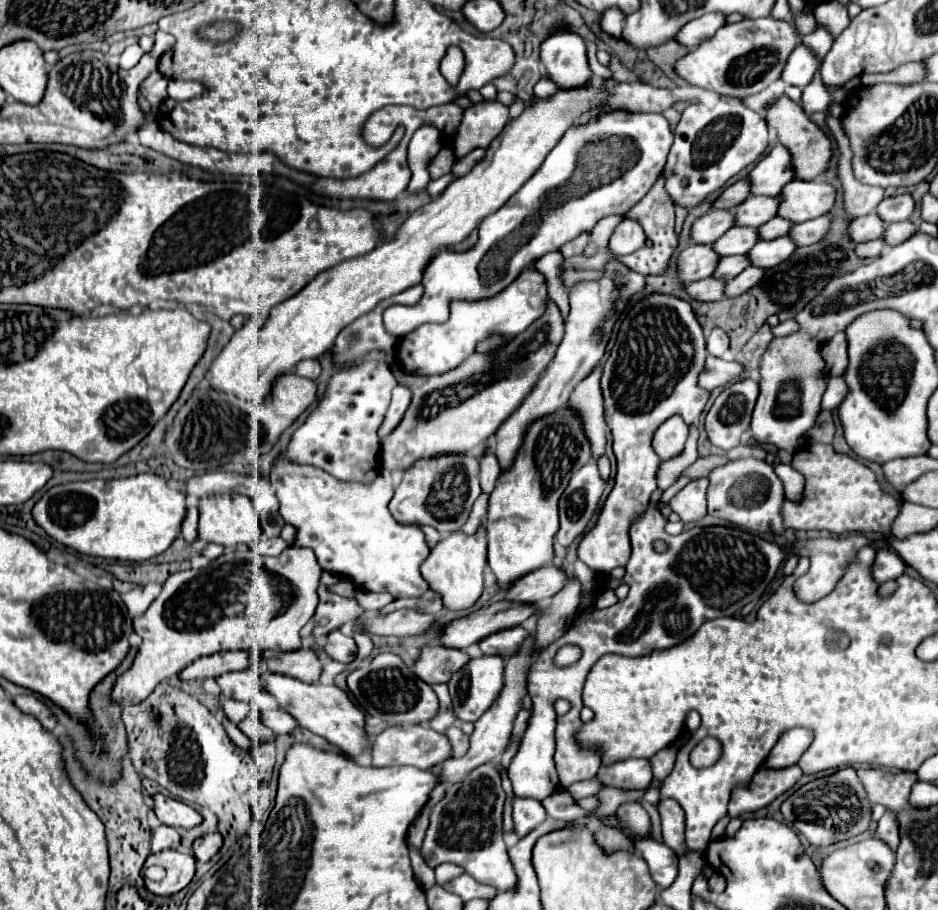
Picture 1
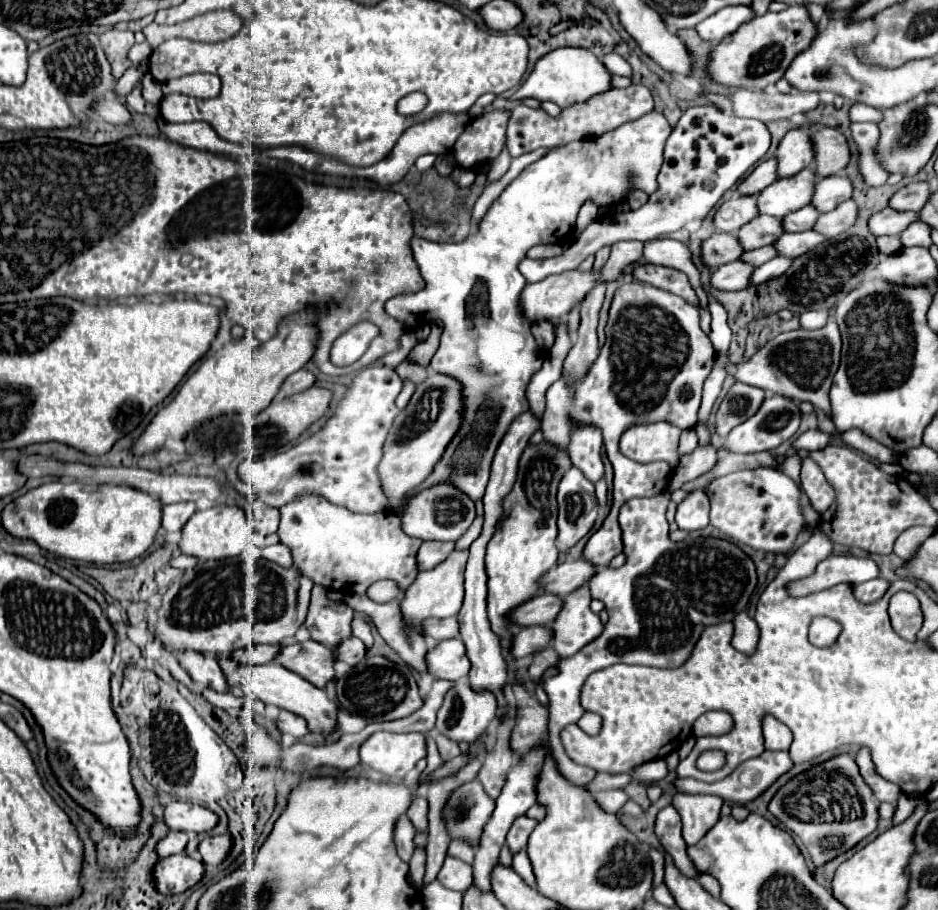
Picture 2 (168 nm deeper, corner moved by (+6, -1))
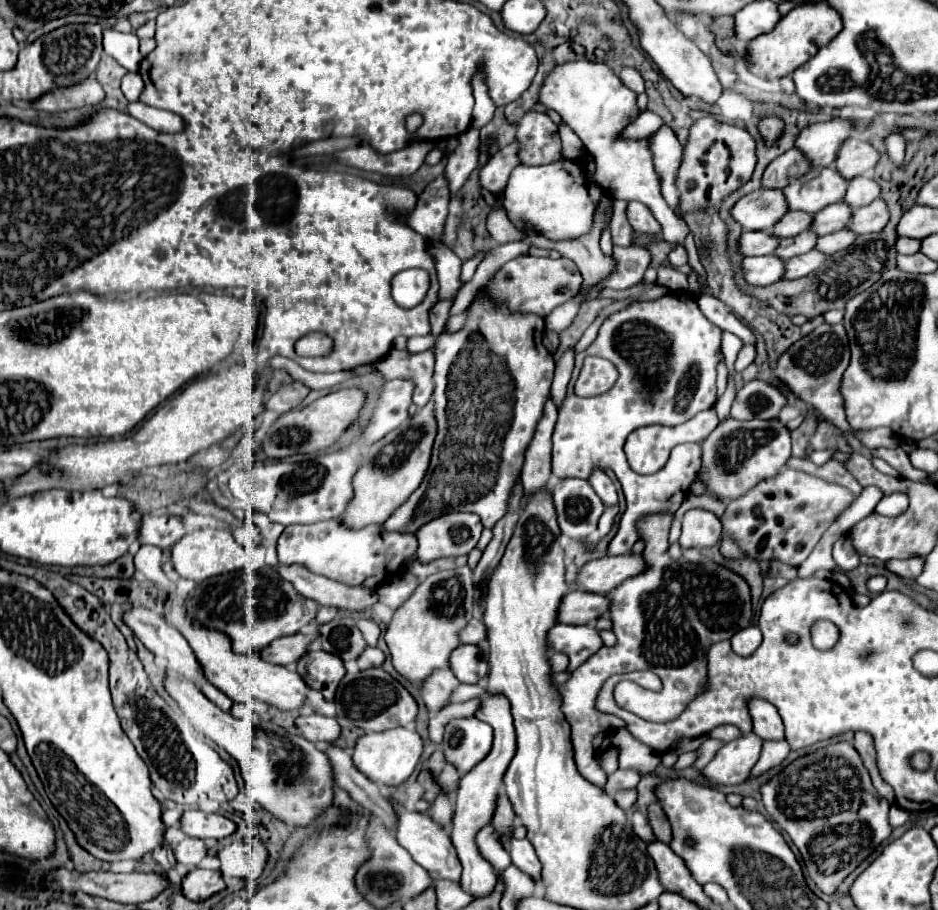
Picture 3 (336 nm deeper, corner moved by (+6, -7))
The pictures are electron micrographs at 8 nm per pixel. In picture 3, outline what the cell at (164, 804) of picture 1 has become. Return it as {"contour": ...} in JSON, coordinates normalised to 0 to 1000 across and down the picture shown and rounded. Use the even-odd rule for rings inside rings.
{"contour":[[[197,891],[193,900],[195,913],[210,922],[240,922],[253,913],[253,907],[233,896],[233,893],[216,893],[216,891]]]}

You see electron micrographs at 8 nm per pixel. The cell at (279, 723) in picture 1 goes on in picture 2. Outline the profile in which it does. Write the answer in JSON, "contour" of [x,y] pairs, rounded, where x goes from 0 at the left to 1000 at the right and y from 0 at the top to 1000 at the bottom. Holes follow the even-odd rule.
{"contour":[[[300,781],[293,795],[295,795],[295,801],[297,801],[300,805],[308,805],[308,808],[312,808],[312,810],[323,810],[323,808],[329,805],[325,790],[319,788],[319,786],[310,786],[310,784],[306,784],[306,781]]]}

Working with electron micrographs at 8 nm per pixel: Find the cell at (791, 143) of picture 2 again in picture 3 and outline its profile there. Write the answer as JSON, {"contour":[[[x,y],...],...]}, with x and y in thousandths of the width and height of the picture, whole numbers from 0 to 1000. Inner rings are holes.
{"contour":[[[886,131],[882,135],[869,135],[854,144],[850,151],[850,164],[856,164],[856,168],[865,173],[867,184],[886,181],[909,142],[909,131]]]}

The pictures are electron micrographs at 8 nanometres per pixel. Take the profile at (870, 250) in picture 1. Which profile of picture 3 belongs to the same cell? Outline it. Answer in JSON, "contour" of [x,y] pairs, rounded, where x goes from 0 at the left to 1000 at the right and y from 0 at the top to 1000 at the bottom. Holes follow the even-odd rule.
{"contour":[[[961,260],[956,265],[956,278],[975,278],[982,274],[982,263],[969,263],[969,260]]]}

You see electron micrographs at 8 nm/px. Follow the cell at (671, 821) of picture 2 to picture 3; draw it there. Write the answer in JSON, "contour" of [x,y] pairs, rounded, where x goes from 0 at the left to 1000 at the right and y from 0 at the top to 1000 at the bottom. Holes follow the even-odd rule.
{"contour":[[[694,882],[694,885],[690,887],[690,900],[692,900],[692,907],[694,907],[698,920],[700,920],[703,924],[707,924],[707,926],[713,926],[717,915],[715,915],[715,907],[713,907],[713,902],[711,902],[705,885]]]}

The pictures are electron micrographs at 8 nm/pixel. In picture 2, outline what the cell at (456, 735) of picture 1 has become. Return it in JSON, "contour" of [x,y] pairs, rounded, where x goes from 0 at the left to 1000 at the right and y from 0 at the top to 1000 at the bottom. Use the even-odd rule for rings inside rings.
{"contour":[[[466,808],[466,810],[464,810],[464,814],[466,814],[466,821],[468,821],[468,827],[470,827],[472,836],[483,834],[485,830],[489,830],[489,827],[491,827],[491,825],[489,825],[489,819],[487,819],[485,814],[477,812],[474,808]]]}

